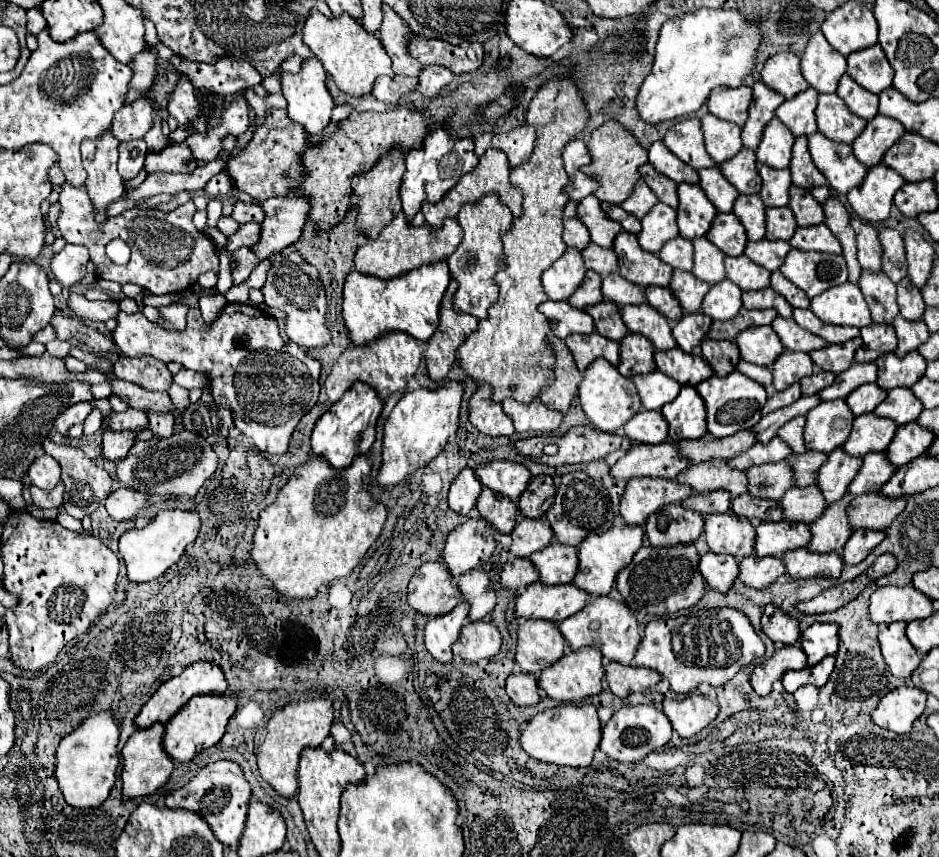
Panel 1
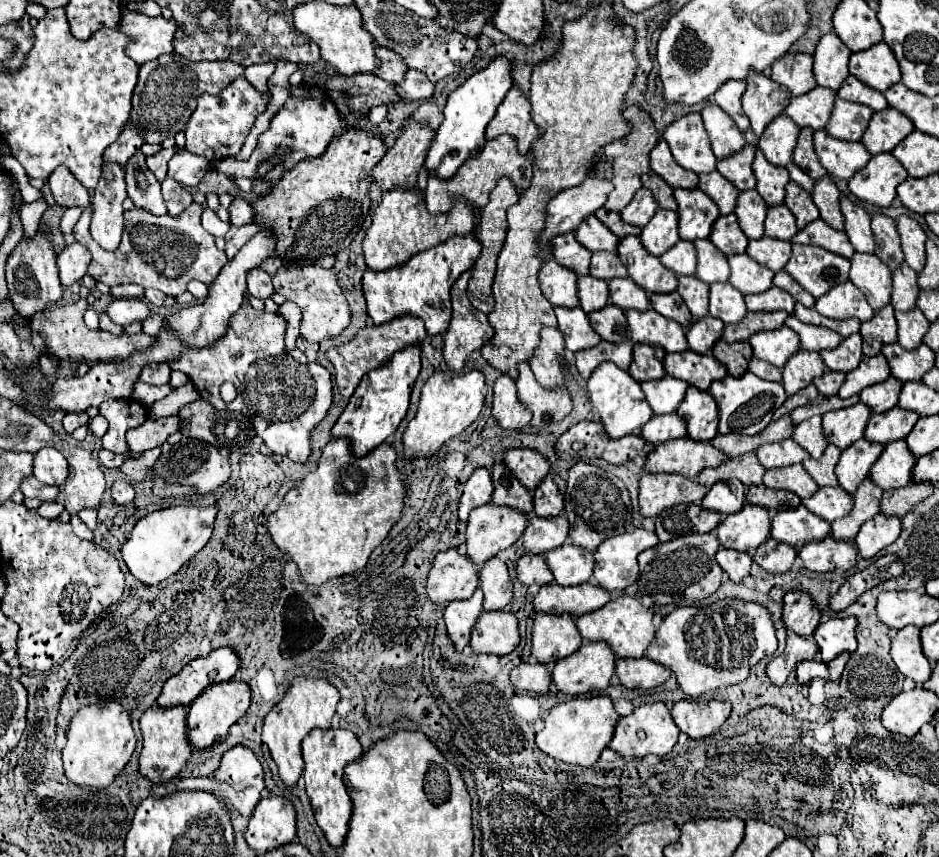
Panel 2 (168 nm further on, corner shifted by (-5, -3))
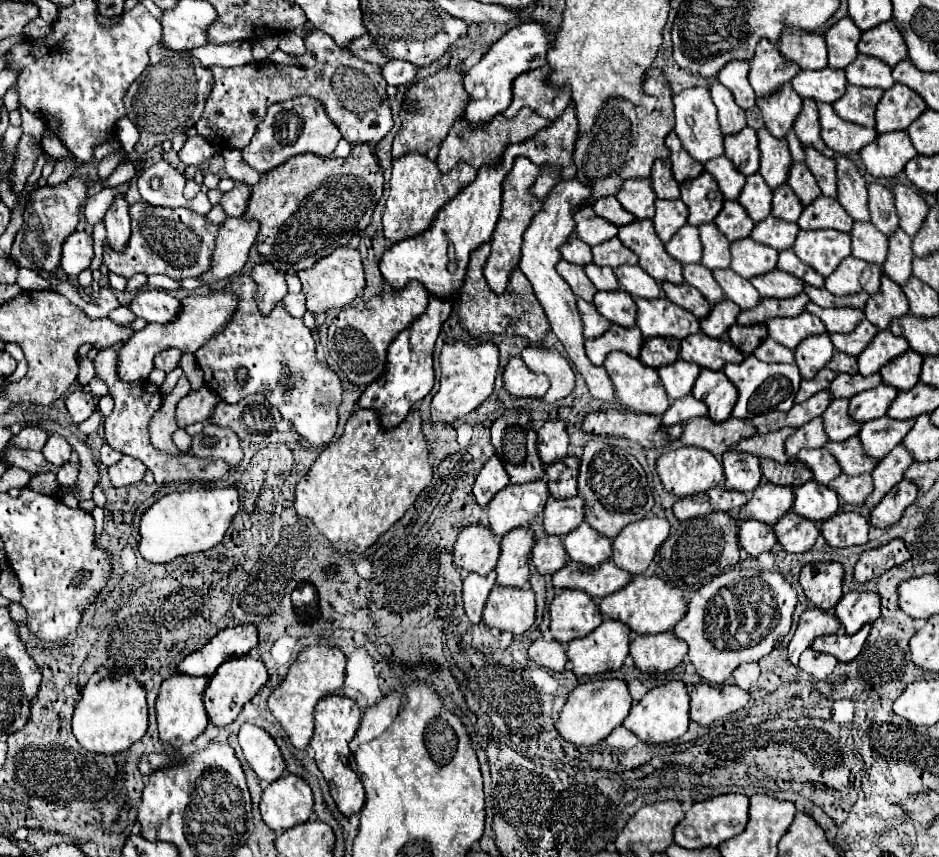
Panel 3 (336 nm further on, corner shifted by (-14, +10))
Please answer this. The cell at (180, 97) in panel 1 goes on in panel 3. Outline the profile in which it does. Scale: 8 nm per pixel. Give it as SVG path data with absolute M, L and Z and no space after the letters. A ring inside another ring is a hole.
M320 30L308 32L304 42L308 52L304 56L298 56L300 66L264 66L260 62L254 62L236 68L210 68L214 74L214 86L206 100L204 114L196 122L198 134L220 148L244 148L252 140L260 120L264 118L264 112L272 104L290 100L292 96L312 96L324 104L326 114L336 122L342 136L350 144L378 144L392 128L392 122L386 120L390 118L390 108L384 106L386 82L382 76L382 68L364 62L352 52L336 46L336 42ZM368 86L372 88L372 94L368 94Z

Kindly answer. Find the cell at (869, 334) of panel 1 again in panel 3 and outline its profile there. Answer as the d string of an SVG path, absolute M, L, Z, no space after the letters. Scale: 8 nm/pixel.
M884 276L880 292L876 296L870 296L864 314L878 330L886 330L894 318L908 314L906 294L894 280Z

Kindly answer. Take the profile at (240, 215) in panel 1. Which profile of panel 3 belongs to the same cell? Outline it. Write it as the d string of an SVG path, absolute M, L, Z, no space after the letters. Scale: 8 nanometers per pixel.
M236 184L230 192L226 192L222 196L222 208L228 216L234 216L234 218L240 218L244 216L246 212L246 206L248 206L248 200L250 200L250 186L246 184Z

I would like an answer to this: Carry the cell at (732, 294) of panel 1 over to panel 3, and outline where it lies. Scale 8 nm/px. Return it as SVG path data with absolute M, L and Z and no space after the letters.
M728 268L728 270L714 270L712 274L714 274L716 282L720 284L720 288L724 290L726 298L732 300L734 304L738 304L740 310L750 310L750 308L754 308L758 304L760 294L754 290L750 280L742 278L732 268Z

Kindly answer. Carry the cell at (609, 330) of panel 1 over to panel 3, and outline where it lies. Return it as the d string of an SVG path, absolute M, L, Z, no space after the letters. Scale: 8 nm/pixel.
M624 290L596 292L594 306L612 324L632 328L636 322L636 304L634 304L632 296L628 296L628 292L624 292Z

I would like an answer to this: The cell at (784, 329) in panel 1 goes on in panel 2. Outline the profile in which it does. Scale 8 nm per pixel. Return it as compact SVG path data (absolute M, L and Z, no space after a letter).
M789 317L785 321L785 325L789 325L793 331L797 331L799 339L801 339L801 349L807 351L821 351L821 349L835 349L843 337L839 337L839 333L821 327L821 325L807 325L801 323L797 317Z

